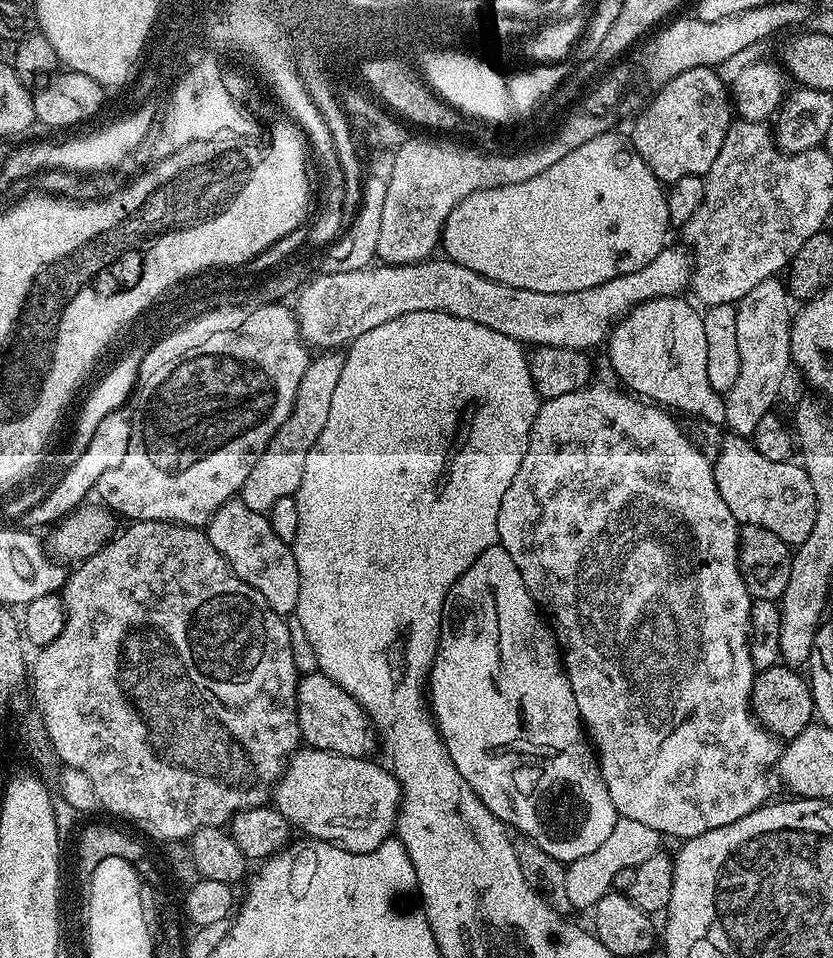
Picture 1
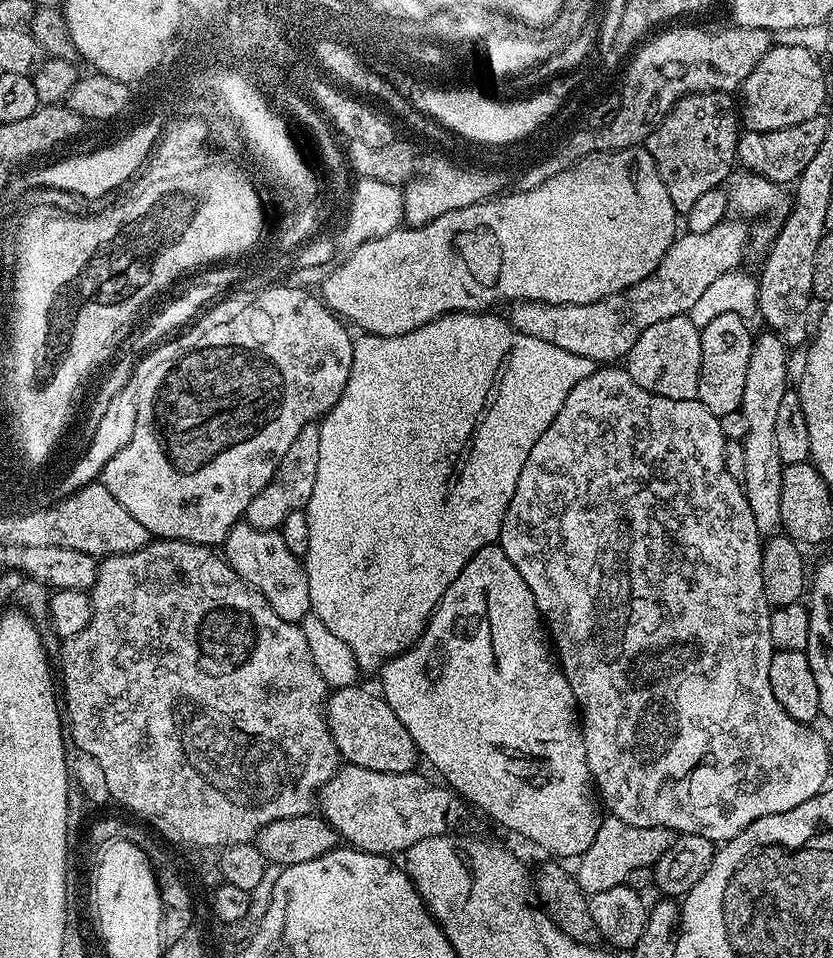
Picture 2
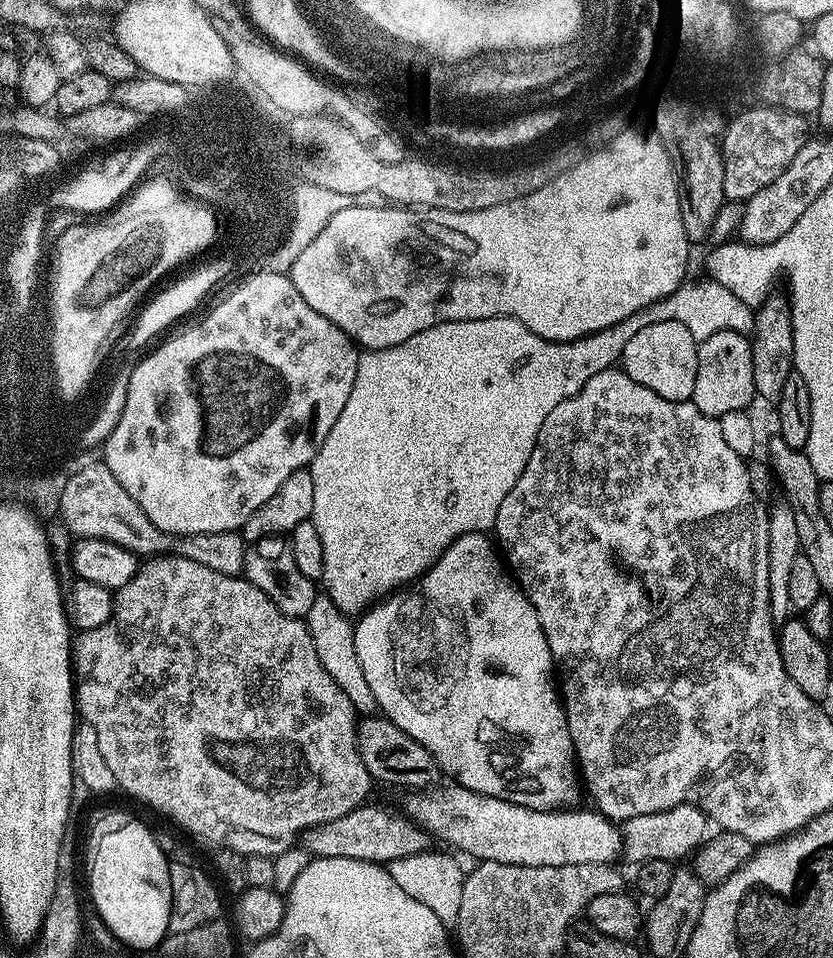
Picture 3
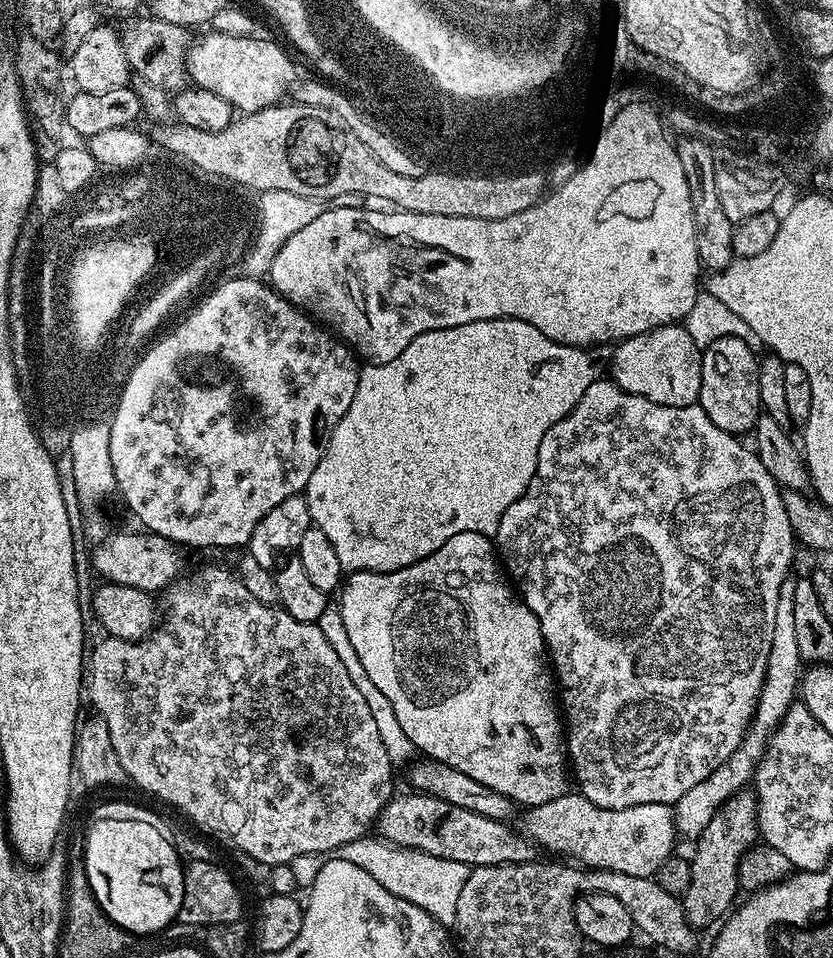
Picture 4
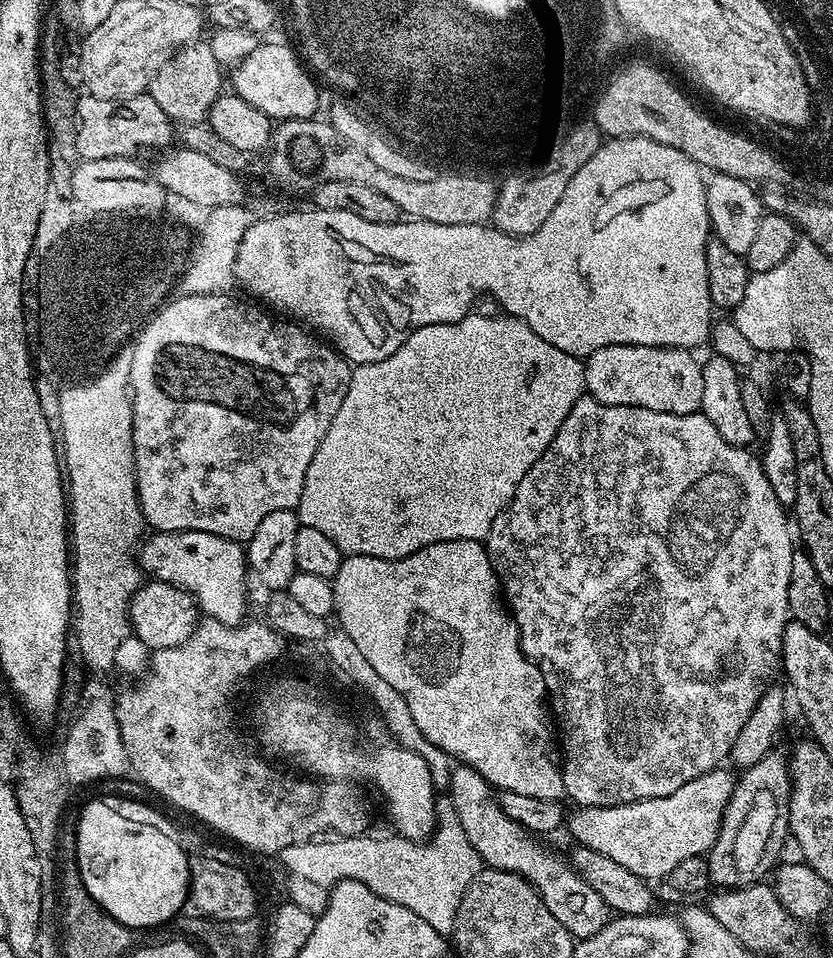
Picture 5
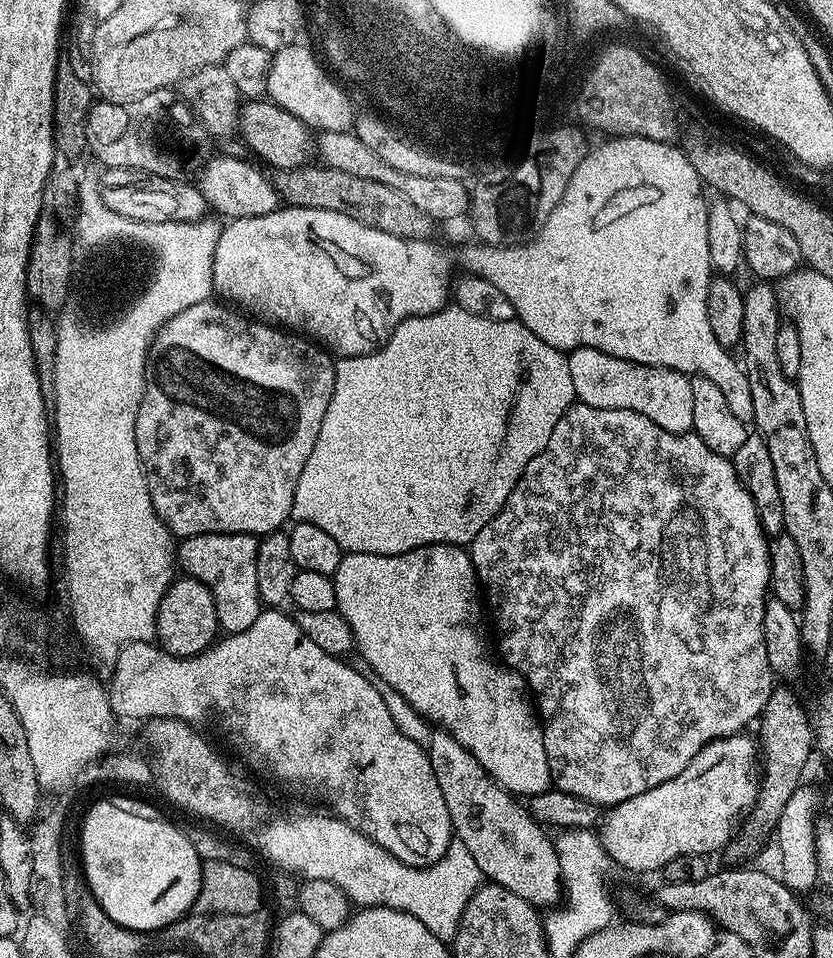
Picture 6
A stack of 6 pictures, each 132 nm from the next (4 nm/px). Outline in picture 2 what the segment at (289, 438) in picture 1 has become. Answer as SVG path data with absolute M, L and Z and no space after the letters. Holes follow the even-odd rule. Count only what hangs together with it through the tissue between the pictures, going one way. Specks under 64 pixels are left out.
M315 423L307 424L294 438L290 450L282 458L278 470L272 476L270 483L264 487L246 506L244 520L250 526L258 526L258 530L276 530L286 518L286 514L301 511L307 505L310 494L314 494L314 478L318 474L318 442L320 429Z

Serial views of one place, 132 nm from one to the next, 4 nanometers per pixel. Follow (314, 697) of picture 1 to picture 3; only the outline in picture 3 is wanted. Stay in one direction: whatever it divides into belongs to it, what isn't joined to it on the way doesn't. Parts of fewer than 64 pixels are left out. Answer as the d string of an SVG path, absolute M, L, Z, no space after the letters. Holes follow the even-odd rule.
M368 714L357 723L356 746L360 751L366 770L372 775L373 781L384 784L402 784L406 788L422 790L437 783L441 779L440 766L435 758L422 746L422 742L414 742L406 730L398 730L394 722L383 715Z

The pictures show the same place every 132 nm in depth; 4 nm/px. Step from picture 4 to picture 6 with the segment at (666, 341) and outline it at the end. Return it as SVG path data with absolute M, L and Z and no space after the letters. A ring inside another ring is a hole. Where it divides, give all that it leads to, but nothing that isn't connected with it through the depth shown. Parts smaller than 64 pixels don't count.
M574 348L567 353L570 366L570 379L574 381L576 400L586 406L594 406L602 410L634 410L634 414L642 414L642 418L650 418L667 432L691 432L694 422L694 394L690 390L692 377L678 370L646 366L638 362L630 362L622 358L614 358L605 352L593 348Z

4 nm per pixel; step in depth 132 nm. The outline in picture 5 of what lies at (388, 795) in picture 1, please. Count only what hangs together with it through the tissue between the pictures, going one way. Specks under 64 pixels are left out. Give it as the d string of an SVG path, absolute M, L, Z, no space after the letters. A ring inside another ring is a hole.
M717 766L662 798L605 808L577 807L569 820L567 817L566 828L568 824L568 832L576 844L606 854L606 858L626 866L630 874L638 874L649 882L663 881L682 858L704 856L719 836L724 808L733 799L732 790L734 794L733 775L725 771L721 777L723 771L723 767Z

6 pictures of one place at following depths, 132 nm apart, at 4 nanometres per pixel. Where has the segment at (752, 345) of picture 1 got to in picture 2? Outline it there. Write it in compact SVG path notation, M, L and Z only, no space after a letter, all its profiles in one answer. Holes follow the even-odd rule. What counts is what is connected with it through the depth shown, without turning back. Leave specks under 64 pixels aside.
M772 331L760 333L753 341L749 369L746 372L745 393L742 394L740 411L746 420L746 434L740 442L742 447L742 487L750 502L754 522L762 536L773 535L781 527L781 494L784 491L785 465L775 445L775 418L779 403L788 391L788 348Z

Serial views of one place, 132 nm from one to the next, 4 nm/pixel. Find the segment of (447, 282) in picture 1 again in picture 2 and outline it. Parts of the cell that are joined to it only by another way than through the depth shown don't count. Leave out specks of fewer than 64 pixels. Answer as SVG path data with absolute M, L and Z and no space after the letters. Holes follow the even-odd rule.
M728 218L714 226L714 230L706 230L706 234L685 231L677 235L670 250L666 250L662 262L658 262L658 266L650 275L642 278L642 282L634 282L634 286L605 296L598 302L543 304L537 300L522 300L511 305L512 313L507 313L506 319L522 334L530 334L530 338L542 338L542 342L562 346L562 350L570 350L570 354L582 354L597 362L623 361L634 342L638 342L642 330L650 330L654 322L666 322L666 318L688 314L694 302L705 293L706 286L710 286L725 273L735 271L741 265L741 254L748 242L748 228L745 224L745 221Z

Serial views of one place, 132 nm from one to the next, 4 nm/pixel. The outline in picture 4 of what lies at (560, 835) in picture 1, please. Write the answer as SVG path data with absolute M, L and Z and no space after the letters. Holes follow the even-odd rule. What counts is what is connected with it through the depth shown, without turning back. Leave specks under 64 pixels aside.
M484 532L454 534L454 538L445 541L441 548L434 550L434 554L396 572L351 573L339 596L339 610L342 620L346 622L346 634L350 634L350 643L354 650L358 650L358 659L362 661L362 666L366 666L366 674L370 674L374 686L382 690L384 697L390 698L394 715L417 753L420 752L429 760L446 762L446 766L454 766L454 770L462 770L462 774L474 778L474 782L482 782L482 786L502 794L517 805L531 806L554 802L554 798L569 791L570 768L566 763L566 728L562 723L562 712L558 707L557 693L554 691L554 676L550 671L549 661L545 659L544 635L538 626L536 615L527 608L517 589L506 579L494 555L493 541Z

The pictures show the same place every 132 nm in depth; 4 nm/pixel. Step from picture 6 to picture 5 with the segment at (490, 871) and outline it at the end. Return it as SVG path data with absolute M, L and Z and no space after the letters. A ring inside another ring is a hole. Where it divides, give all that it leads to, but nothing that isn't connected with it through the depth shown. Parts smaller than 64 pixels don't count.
M457 763L452 769L446 791L452 799L452 808L460 819L463 839L479 854L481 861L487 867L517 872L520 876L533 880L550 912L558 918L558 922L562 922L562 926L566 926L573 938L577 941L590 938L602 931L613 919L612 909L608 908L602 898L598 898L598 890L586 886L586 882L582 882L579 874L573 872L567 863L547 856L527 841L530 840L529 832L502 814L490 786L474 769Z

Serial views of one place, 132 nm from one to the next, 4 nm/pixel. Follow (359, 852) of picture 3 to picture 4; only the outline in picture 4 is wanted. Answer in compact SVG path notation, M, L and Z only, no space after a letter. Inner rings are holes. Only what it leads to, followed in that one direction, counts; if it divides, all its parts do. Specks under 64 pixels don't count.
M393 795L380 811L380 836L388 844L398 848L413 848L438 858L446 858L450 862L462 862L472 868L495 864L526 864L533 859L533 845L519 835L516 837L514 833L508 832L505 821L491 820L488 816L454 806L450 802L442 802L433 796L411 795Z

